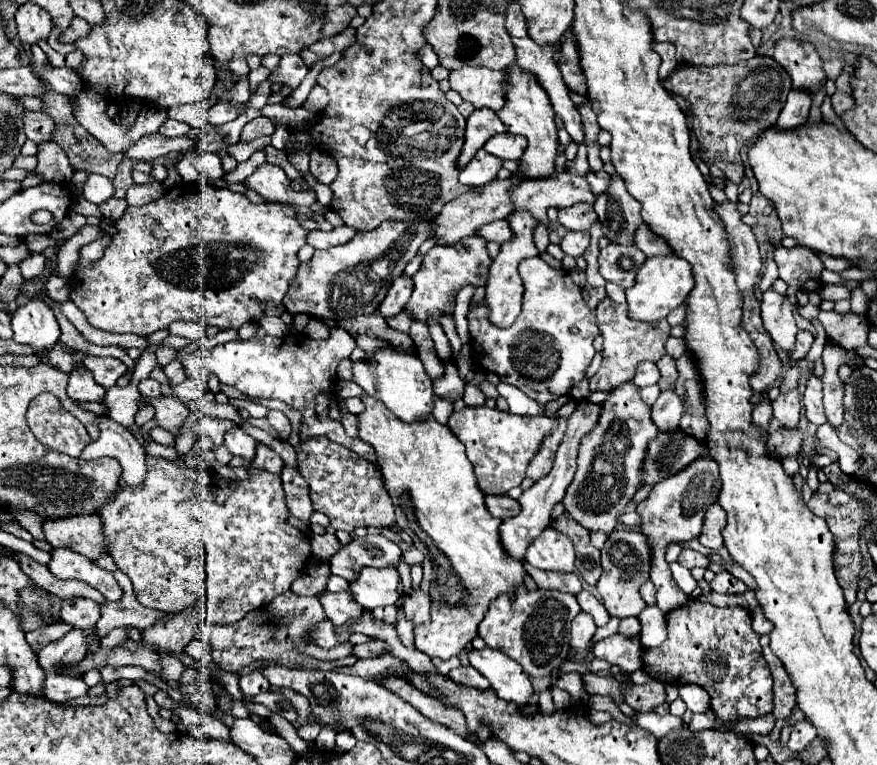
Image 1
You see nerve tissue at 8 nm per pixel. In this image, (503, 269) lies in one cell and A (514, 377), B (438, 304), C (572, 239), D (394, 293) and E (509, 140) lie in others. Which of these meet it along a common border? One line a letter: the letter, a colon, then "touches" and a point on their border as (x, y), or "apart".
A: touches (521, 296)
B: touches (488, 271)
C: apart
D: apart
E: apart

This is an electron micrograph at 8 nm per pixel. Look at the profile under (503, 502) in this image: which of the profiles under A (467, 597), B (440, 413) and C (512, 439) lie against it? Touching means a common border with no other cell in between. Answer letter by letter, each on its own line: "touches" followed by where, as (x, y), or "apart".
A: touches (488, 510)
B: apart
C: touches (496, 494)

